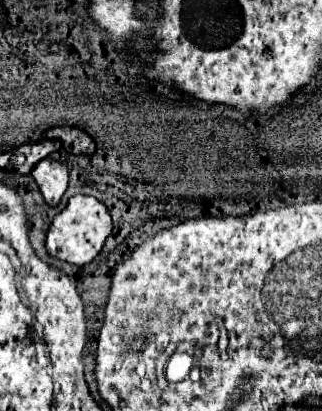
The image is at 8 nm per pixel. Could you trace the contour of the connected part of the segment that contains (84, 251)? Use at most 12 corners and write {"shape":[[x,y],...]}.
{"shape":[[75,195],[53,219],[51,257],[83,267],[113,229],[95,197]]}

